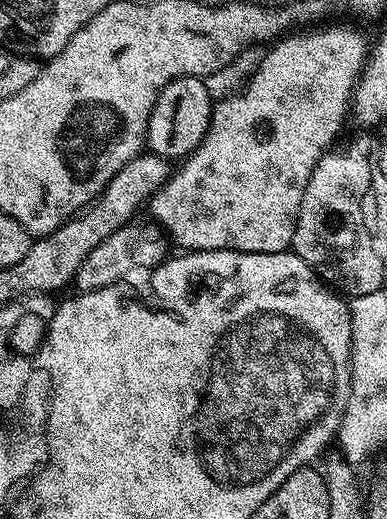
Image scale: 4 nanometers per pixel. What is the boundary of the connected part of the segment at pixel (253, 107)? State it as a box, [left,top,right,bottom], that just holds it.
[146,25,370,253]

